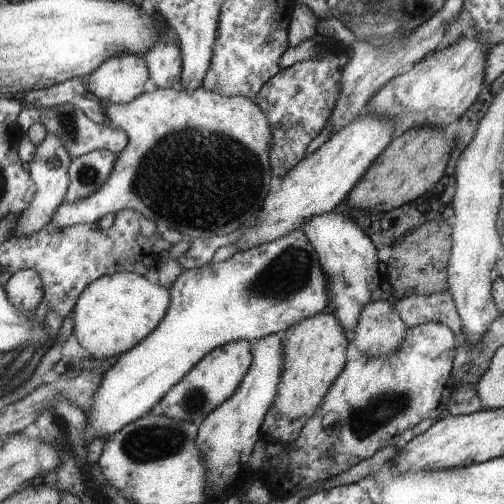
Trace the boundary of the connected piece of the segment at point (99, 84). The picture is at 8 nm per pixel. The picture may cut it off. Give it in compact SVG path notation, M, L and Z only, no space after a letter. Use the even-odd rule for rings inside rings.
M123 53L106 60L92 75L87 77L91 97L99 98L105 104L129 104L145 93L145 84L150 78L148 62L137 53Z

